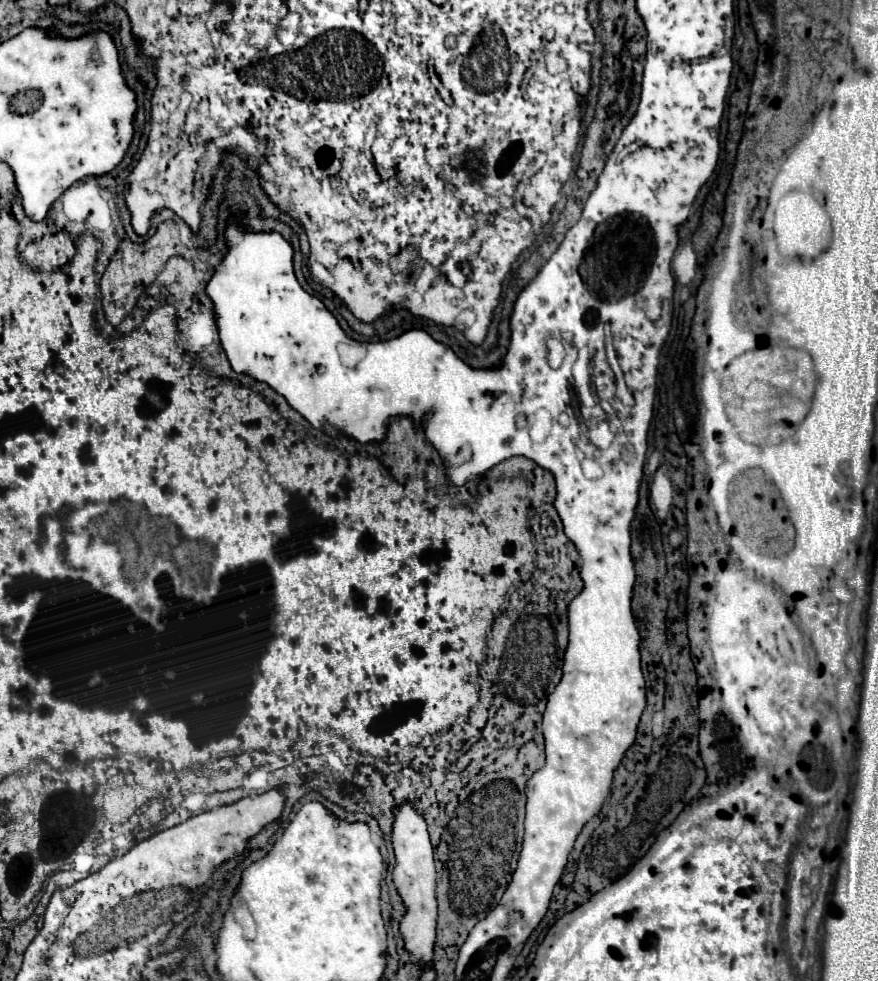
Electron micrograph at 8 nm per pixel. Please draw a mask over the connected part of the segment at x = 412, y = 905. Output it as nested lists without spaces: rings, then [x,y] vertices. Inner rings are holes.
[[[404,804],[402,808],[394,808],[394,828],[392,828],[392,846],[396,854],[396,868],[394,868],[394,884],[398,886],[408,912],[404,922],[400,924],[400,932],[406,940],[406,950],[412,952],[414,960],[430,962],[432,948],[436,938],[436,868],[434,868],[434,852],[430,846],[428,830],[424,818],[410,806]]]

